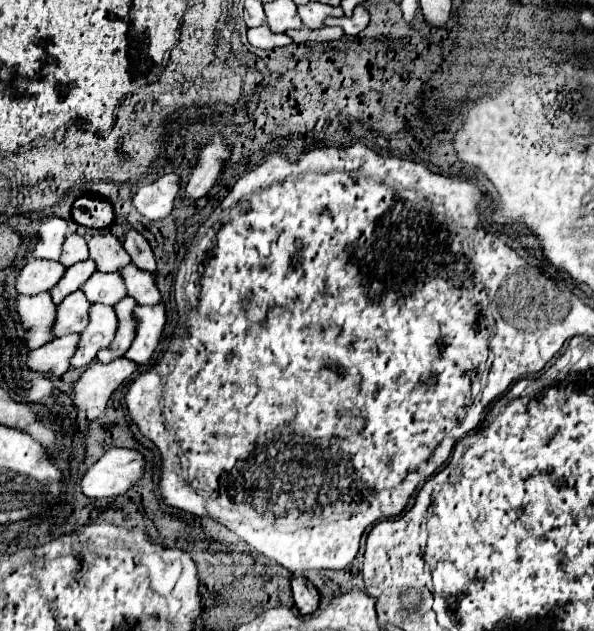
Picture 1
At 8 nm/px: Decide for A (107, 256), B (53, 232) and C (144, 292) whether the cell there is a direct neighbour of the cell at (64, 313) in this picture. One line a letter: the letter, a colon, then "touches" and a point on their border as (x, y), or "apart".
A: apart
B: apart
C: apart

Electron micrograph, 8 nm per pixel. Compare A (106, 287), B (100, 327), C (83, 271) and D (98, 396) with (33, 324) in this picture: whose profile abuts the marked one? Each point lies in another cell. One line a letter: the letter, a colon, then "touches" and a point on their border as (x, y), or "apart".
A: apart
B: apart
C: touches (52, 298)
D: apart

